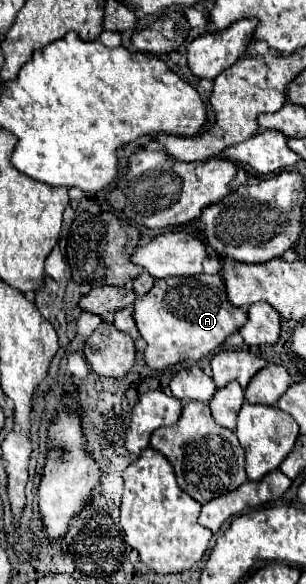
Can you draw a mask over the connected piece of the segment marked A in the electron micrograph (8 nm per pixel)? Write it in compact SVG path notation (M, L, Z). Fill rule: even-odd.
M206 273L156 281L144 299L134 303L134 317L140 335L148 343L144 359L152 369L166 369L186 359L200 361L248 321L248 313L228 301L224 279L220 275Z

